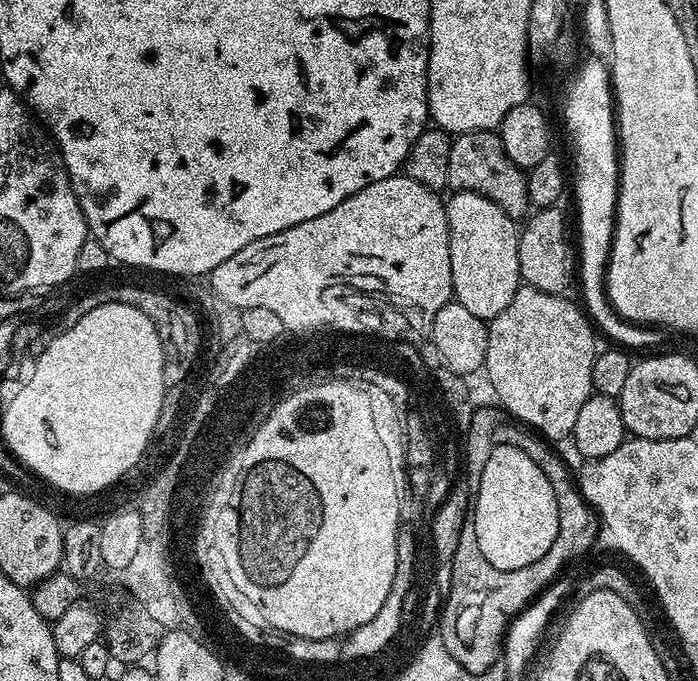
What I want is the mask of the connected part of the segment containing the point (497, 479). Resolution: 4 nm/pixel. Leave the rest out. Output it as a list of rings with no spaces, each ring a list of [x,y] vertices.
[[[503,444],[486,458],[483,481],[474,490],[471,524],[478,534],[478,550],[498,570],[530,566],[554,546],[554,538],[558,538],[558,498],[554,498],[550,478],[542,474],[530,454]]]

